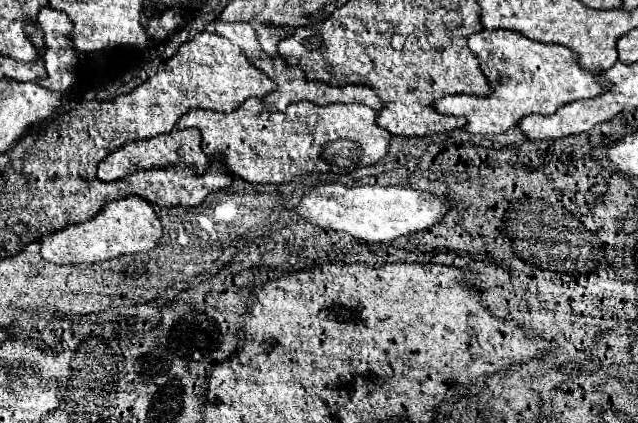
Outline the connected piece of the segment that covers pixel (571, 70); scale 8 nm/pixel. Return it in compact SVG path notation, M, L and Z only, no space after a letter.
M481 30L469 36L469 48L479 58L481 70L491 84L491 96L477 98L469 94L445 96L435 102L435 110L439 114L463 116L467 118L465 130L473 134L503 134L509 128L517 126L523 116L529 114L555 114L561 106L581 100L595 98L611 88L609 82L599 82L599 74L591 70L583 70L577 62L577 54L565 46L543 44L523 34L515 34L513 30Z

